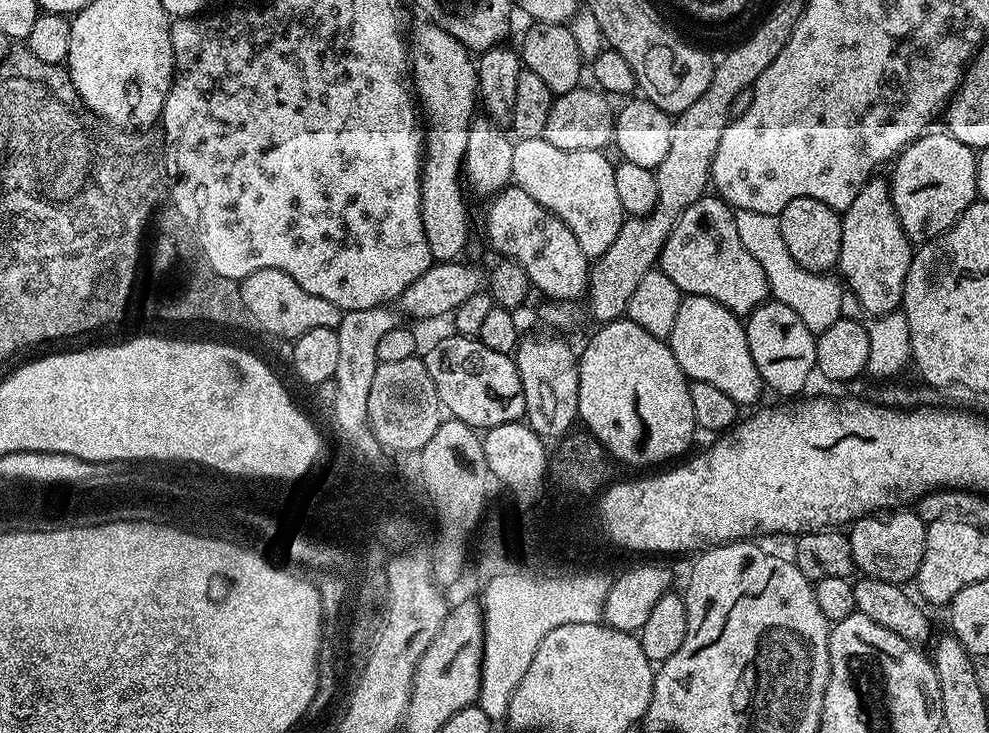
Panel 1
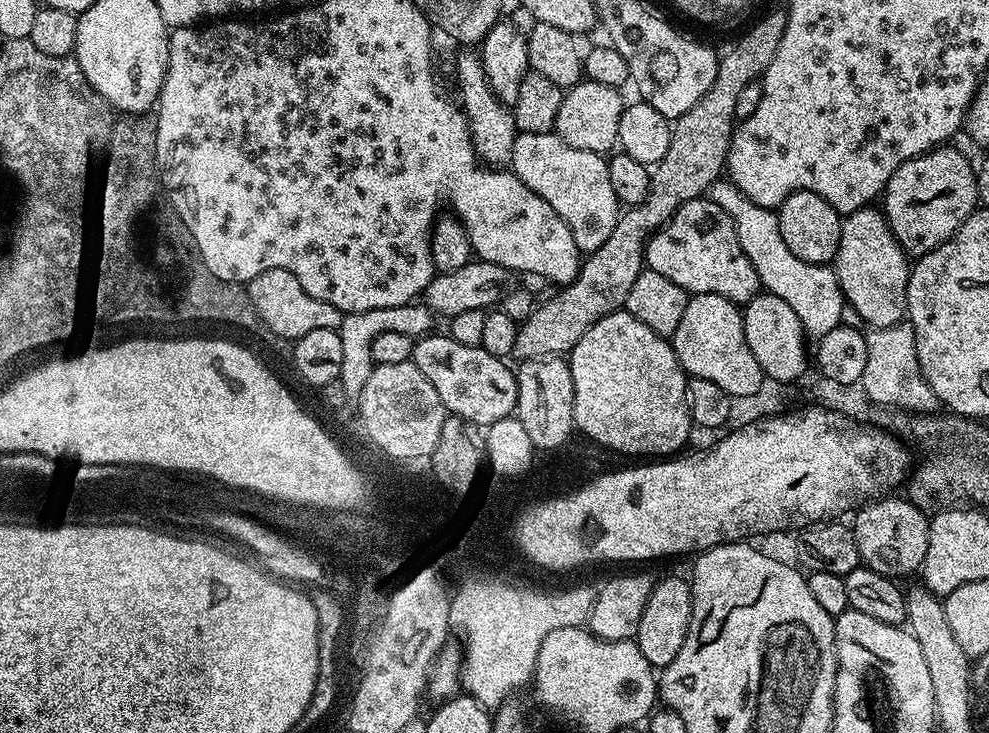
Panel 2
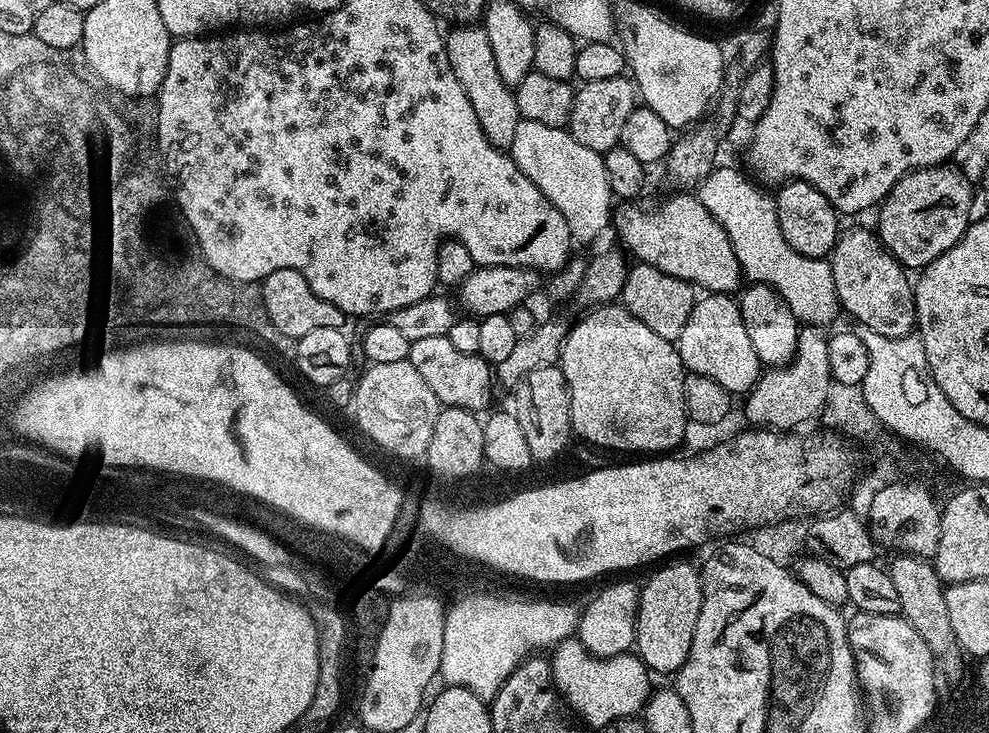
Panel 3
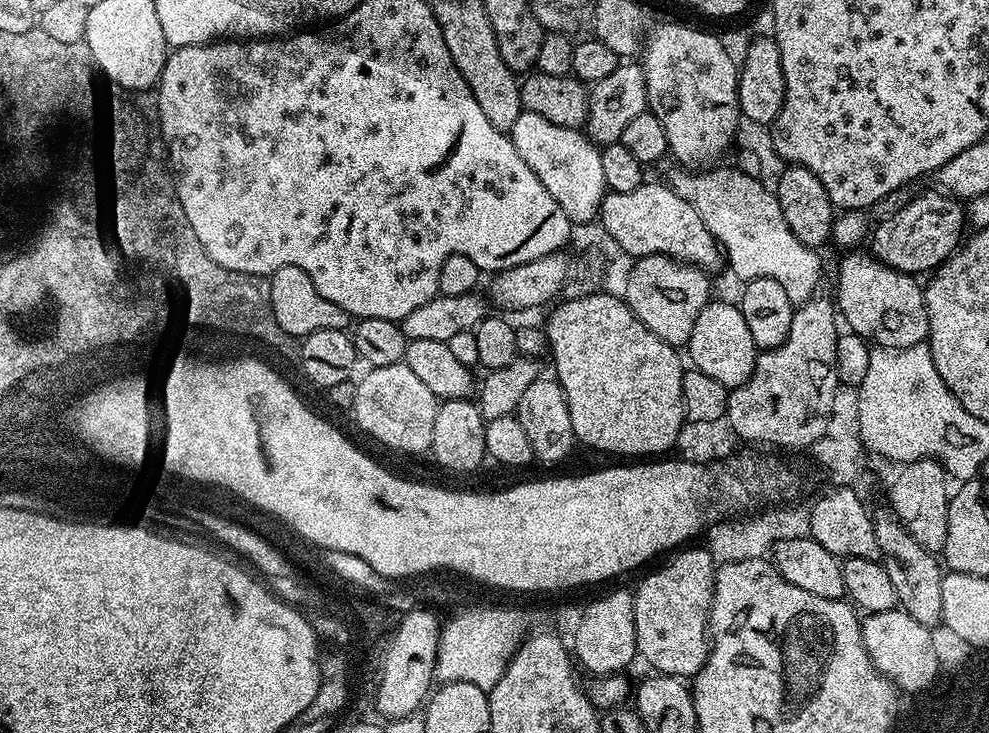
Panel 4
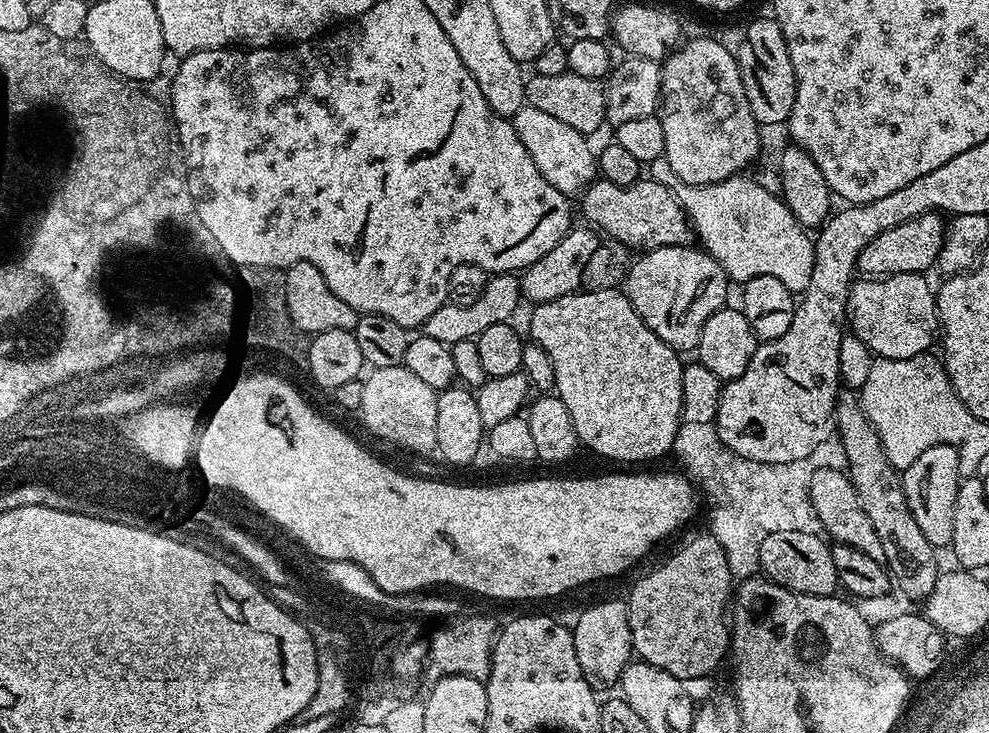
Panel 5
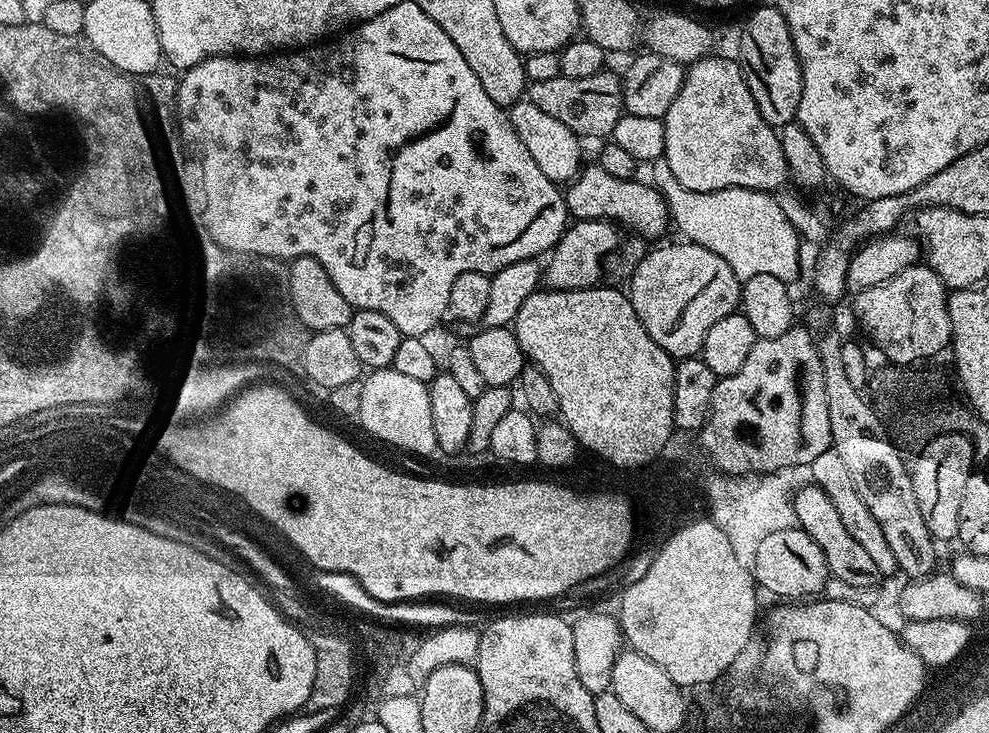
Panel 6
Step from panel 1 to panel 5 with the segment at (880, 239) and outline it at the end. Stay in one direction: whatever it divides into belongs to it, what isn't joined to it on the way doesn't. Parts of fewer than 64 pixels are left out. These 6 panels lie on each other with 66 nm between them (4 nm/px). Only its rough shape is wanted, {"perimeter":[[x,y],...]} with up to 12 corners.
{"perimeter":[[928,276],[860,278],[847,323],[881,360],[941,331]]}

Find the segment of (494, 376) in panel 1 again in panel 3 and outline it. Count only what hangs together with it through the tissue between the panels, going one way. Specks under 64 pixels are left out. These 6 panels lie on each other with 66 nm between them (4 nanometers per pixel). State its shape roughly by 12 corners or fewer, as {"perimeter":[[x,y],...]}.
{"perimeter":[[448,335],[412,340],[408,361],[441,405],[491,409],[493,365]]}

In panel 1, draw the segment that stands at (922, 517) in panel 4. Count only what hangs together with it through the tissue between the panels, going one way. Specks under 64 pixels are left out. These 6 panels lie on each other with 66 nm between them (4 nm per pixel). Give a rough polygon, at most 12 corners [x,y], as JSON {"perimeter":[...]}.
{"perimeter":[[915,511],[862,516],[847,537],[857,573],[915,581],[926,524]]}

